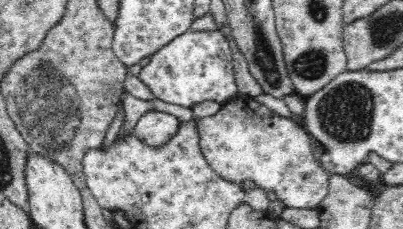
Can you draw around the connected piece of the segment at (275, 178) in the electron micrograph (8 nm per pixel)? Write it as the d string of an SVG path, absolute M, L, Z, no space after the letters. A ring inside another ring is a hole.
M240 96L222 105L217 115L195 120L203 155L223 179L239 184L253 180L255 186L273 189L278 198L295 209L316 210L327 195L329 172L313 156L305 127L290 117L273 113L254 97Z

